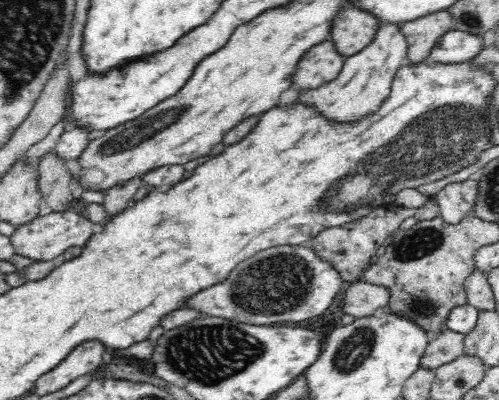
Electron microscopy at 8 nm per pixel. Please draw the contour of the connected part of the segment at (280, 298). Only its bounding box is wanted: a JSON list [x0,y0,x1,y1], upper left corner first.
[184,244,344,326]

